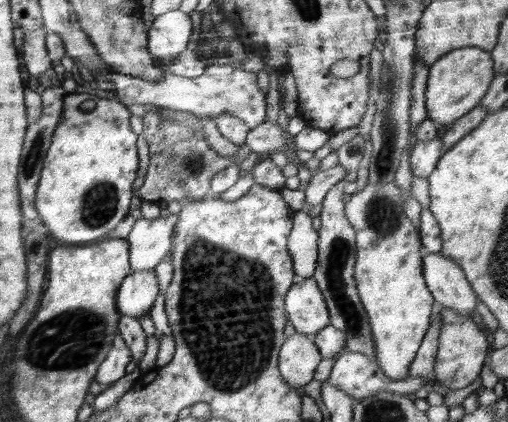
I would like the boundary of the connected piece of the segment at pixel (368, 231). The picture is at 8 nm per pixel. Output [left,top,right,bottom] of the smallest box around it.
[344,181,432,381]

